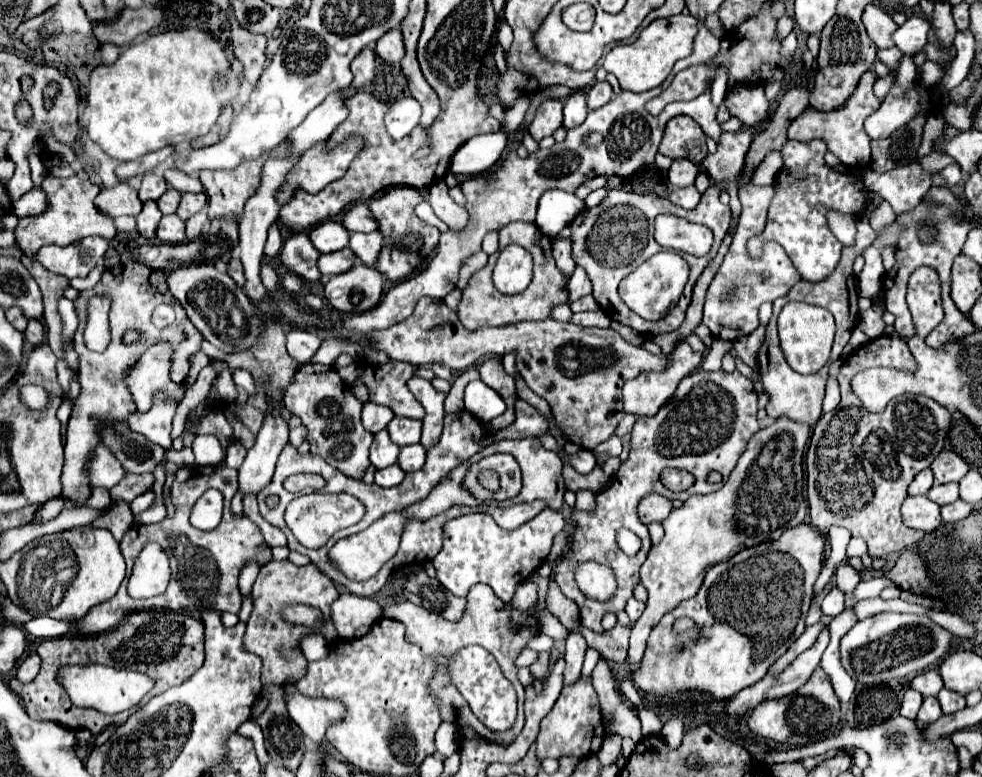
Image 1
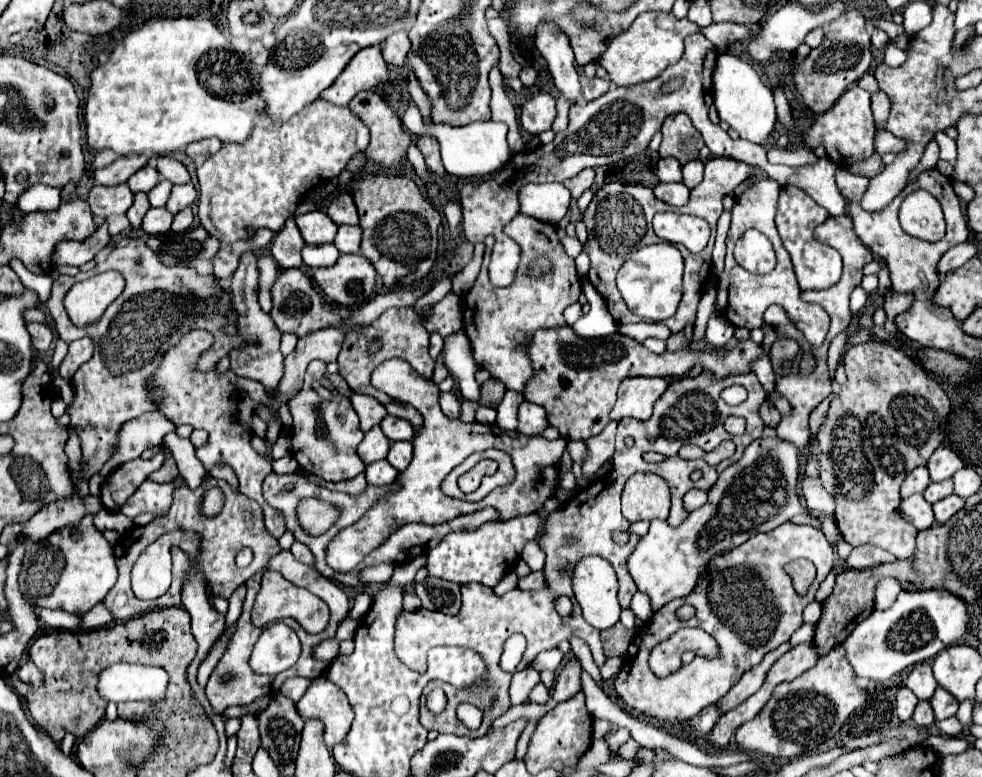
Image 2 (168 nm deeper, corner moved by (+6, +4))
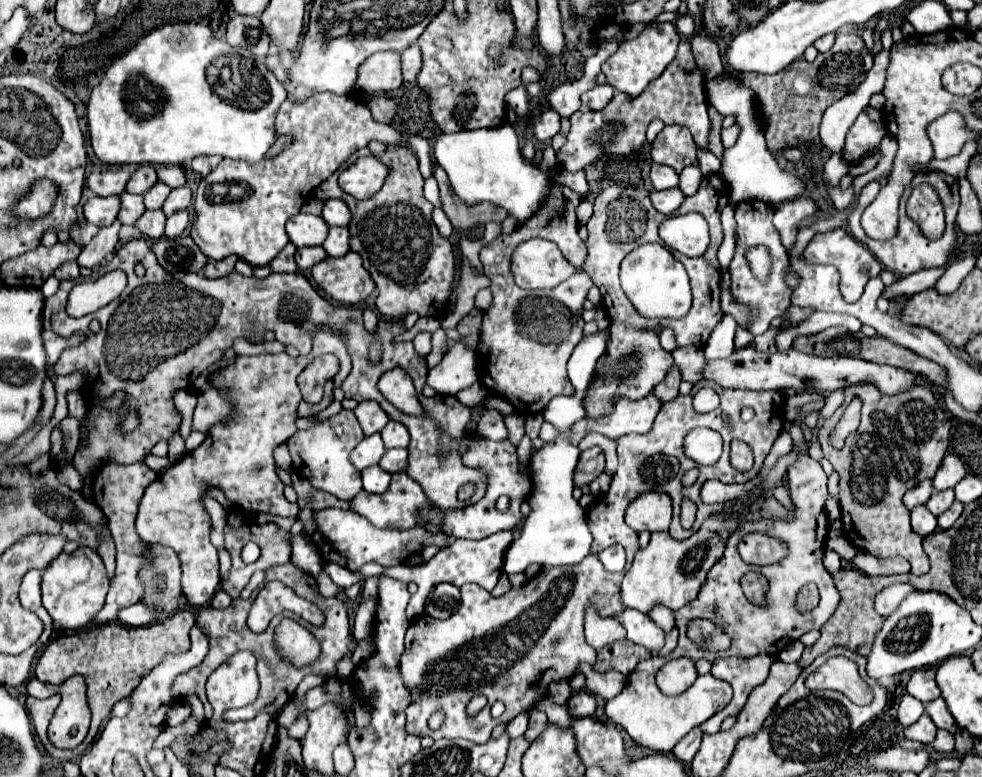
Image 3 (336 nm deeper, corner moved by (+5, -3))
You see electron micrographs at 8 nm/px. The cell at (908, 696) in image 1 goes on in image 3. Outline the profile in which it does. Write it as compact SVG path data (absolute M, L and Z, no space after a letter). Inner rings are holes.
M905 694L905 696L901 698L901 702L899 702L899 716L897 716L897 718L899 718L901 726L907 728L907 726L911 726L913 722L917 722L923 712L925 712L925 706L923 706L917 698Z

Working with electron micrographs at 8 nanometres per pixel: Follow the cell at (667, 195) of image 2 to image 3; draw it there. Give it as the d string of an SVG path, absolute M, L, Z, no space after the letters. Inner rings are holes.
M671 188L671 190L653 190L651 192L651 202L653 206L661 212L661 214L673 214L685 200L685 194L679 188Z

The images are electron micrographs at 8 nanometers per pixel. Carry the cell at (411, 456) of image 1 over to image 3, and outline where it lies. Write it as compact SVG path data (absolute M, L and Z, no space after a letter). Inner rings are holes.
M397 448L397 450L387 450L383 454L383 460L379 462L379 466L387 472L405 472L407 470L407 450L405 448Z

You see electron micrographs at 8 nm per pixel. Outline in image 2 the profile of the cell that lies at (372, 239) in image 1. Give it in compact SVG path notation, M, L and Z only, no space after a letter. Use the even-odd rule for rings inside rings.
M340 225L338 235L334 239L334 245L340 253L358 253L360 251L360 239L362 239L362 229L360 227Z

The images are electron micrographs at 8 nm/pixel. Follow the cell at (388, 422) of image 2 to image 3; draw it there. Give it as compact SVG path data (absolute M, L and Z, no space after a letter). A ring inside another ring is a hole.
M389 420L387 426L381 430L385 448L407 448L409 446L409 432L403 424Z

